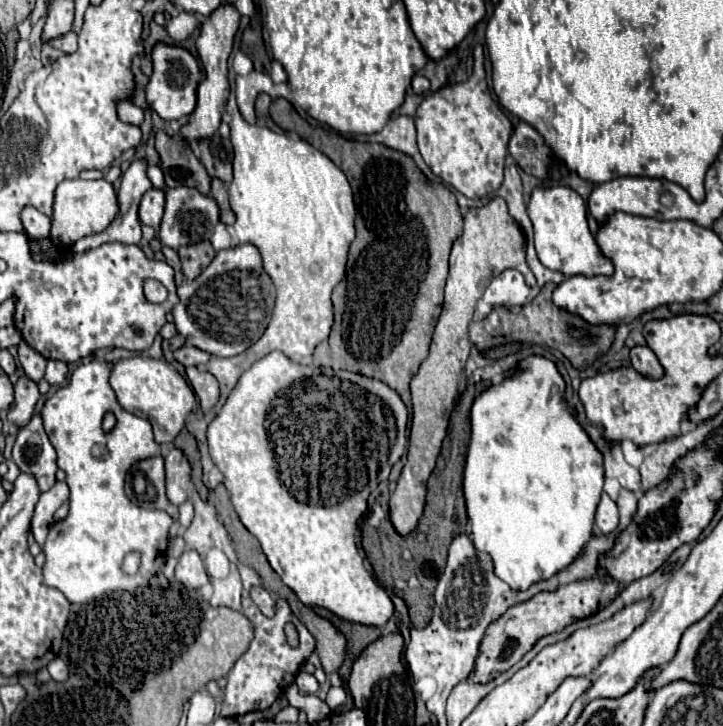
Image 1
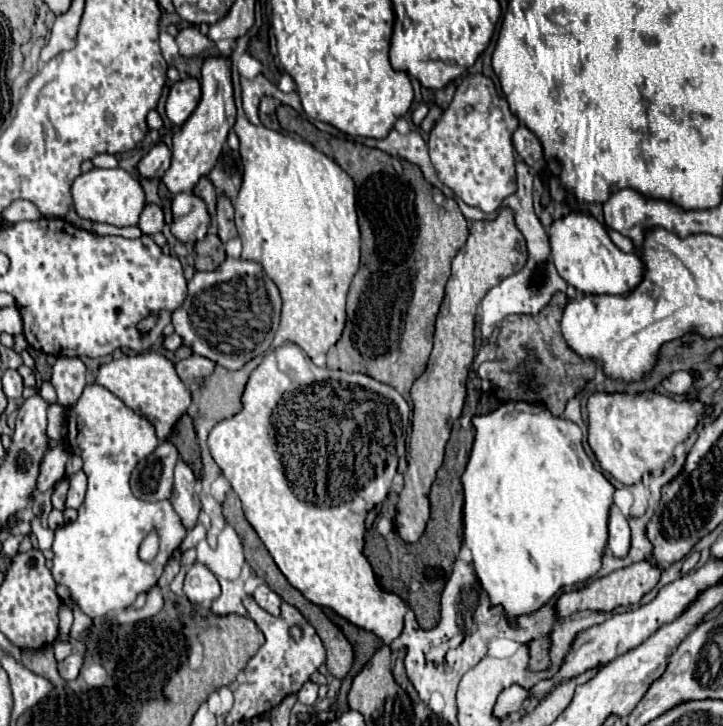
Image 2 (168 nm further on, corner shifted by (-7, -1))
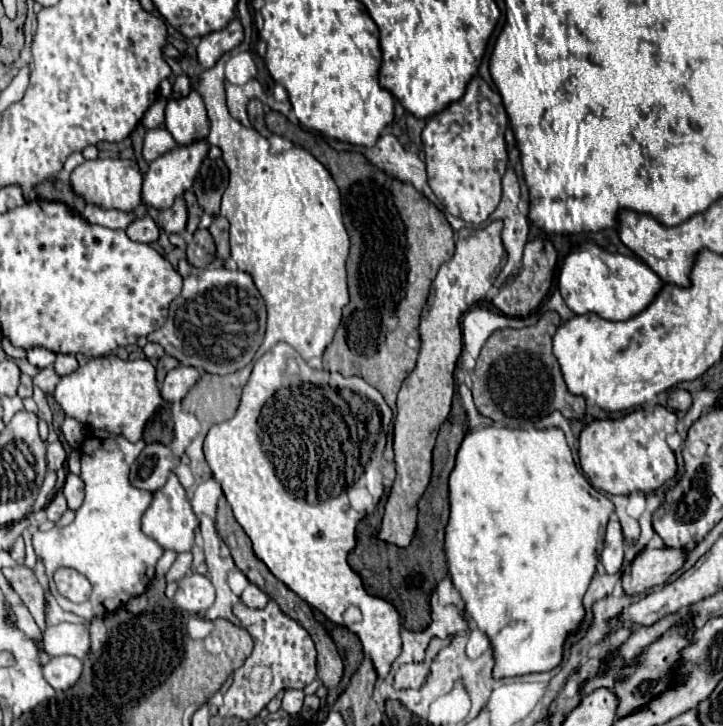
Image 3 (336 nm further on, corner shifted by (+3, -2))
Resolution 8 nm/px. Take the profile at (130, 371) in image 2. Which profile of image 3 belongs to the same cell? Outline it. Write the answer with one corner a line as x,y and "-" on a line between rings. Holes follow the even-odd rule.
116,355
90,359
74,373
62,375
54,389
54,399
66,417
74,417
92,429
122,435
132,443
140,441
146,421
162,405
154,365
148,359
122,361

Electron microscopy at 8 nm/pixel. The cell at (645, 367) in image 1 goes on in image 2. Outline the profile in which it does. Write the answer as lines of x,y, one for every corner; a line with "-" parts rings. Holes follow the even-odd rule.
678,370
678,372
672,372
670,376
662,378
662,386
670,394
682,396
682,394
686,394
692,388
692,376
688,372
684,372
684,370

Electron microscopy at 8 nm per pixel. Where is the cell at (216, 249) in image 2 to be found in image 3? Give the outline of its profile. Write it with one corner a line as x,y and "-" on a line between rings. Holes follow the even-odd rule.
198,229
194,233
194,239
188,243
188,261
194,267
206,267
210,261
214,261
214,239
208,229

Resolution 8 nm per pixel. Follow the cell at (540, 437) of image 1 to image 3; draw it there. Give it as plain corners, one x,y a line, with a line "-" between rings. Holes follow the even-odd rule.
484,427
476,429
466,439
462,441
458,455
456,455
456,465
452,469
448,480
450,517
446,525
446,561
448,561
448,571
454,587
460,593
460,599
464,601
464,611
466,615
474,621
474,625
486,633
492,645
492,655
494,655
494,669
492,677
502,679
502,677
518,677
526,673
538,673
538,671
552,671
554,667
560,665
562,655
564,655
564,643
570,635
580,631
580,623
586,617
582,597
596,573
596,565
604,547
604,533
608,525
608,517
614,511
614,503
600,491
596,491
584,475
576,469
570,447
566,443
566,437
560,429
506,429
506,427

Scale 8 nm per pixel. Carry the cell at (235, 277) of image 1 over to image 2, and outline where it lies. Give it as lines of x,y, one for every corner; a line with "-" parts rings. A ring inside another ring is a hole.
226,258
216,270
194,274
188,282
186,302
172,312
172,324
194,354
210,358
224,368
238,370
270,348
278,330
280,308
278,286
258,262

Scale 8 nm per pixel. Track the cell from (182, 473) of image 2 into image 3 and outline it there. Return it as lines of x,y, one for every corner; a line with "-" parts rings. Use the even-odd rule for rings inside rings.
170,473
166,485
154,493
152,505
142,515
142,531
144,531
144,535
152,537
164,549
182,553
182,551
190,551
194,547
194,529
198,525
200,525
198,517
194,515
194,511
190,507
190,501
186,499
184,487
180,485
178,477
174,473

